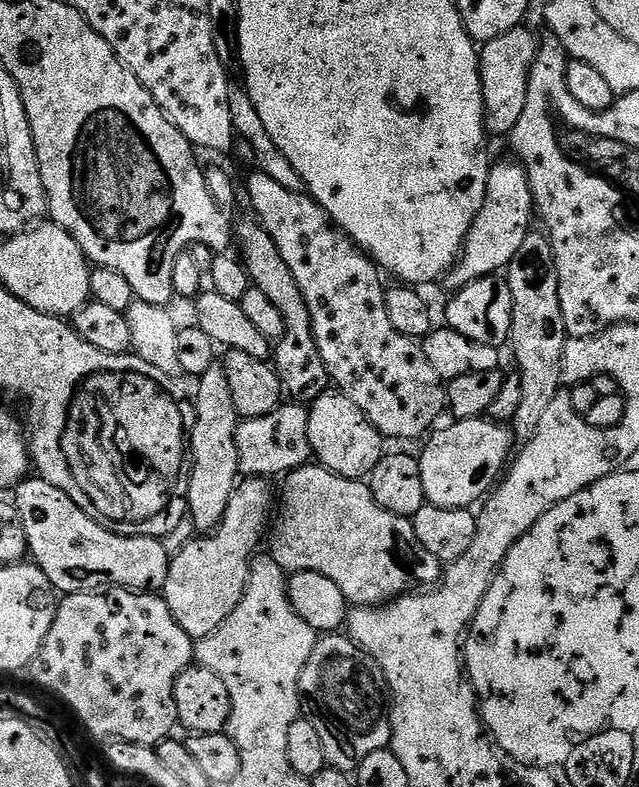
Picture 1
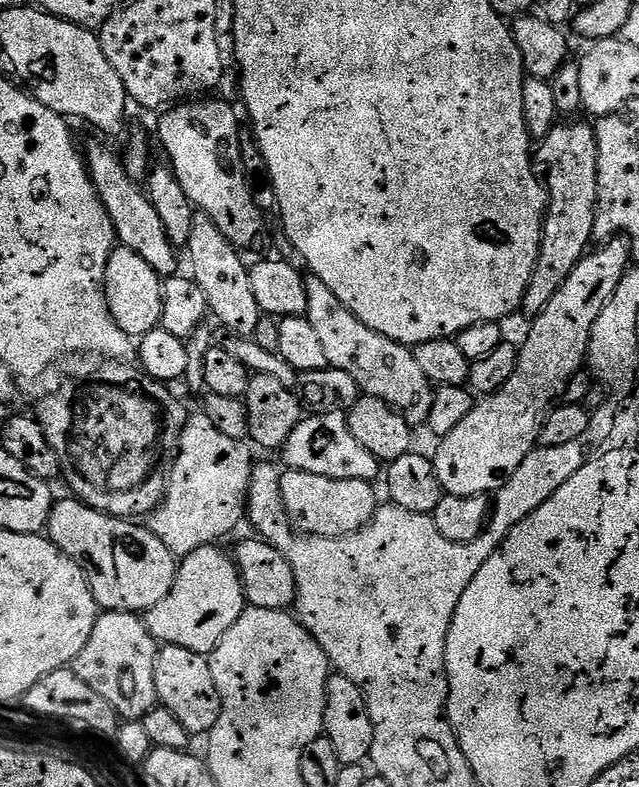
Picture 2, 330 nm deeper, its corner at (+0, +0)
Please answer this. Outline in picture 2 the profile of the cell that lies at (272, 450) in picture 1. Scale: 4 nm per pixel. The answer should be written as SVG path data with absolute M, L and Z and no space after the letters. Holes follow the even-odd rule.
M340 410L305 415L300 424L294 426L290 438L286 438L282 455L285 469L318 474L322 478L376 482L382 476L382 462L370 454L370 450L366 450L366 446L362 446L354 434L350 434L348 417Z

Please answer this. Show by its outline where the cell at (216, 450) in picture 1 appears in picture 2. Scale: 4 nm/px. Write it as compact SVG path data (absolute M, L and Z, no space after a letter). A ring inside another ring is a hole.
M197 212L194 224L190 226L190 238L186 245L188 251L188 264L192 267L190 278L202 290L208 303L208 311L220 319L225 333L234 336L255 337L258 326L262 323L262 313L258 301L254 299L254 289L250 287L249 265L244 264L241 249L236 248L210 222L204 212Z

